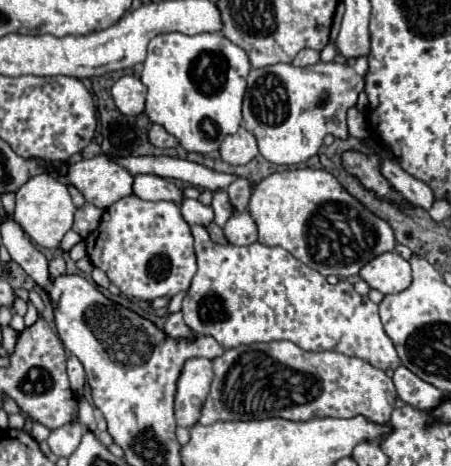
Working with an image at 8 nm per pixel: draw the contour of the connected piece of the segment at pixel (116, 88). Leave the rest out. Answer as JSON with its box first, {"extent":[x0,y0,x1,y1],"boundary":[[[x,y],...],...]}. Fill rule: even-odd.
{"extent":[111,75,145,115],"boundary":[[[123,75],[121,79],[115,81],[115,85],[111,87],[111,95],[113,101],[117,105],[117,109],[123,115],[139,115],[143,113],[145,107],[145,85],[133,77],[133,75]]]}

